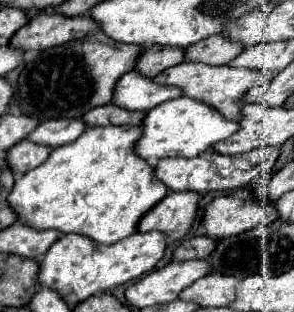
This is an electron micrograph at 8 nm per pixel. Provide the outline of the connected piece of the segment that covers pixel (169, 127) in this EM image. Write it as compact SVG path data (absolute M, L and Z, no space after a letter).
M177 97L177 99L171 99L171 101L157 105L155 109L151 109L145 115L143 135L135 143L135 153L149 163L155 163L165 157L177 157L177 155L197 157L199 153L203 153L205 149L209 149L217 141L227 139L235 131L237 131L237 123L227 121L213 107L203 105L203 103L189 99L189 97Z

